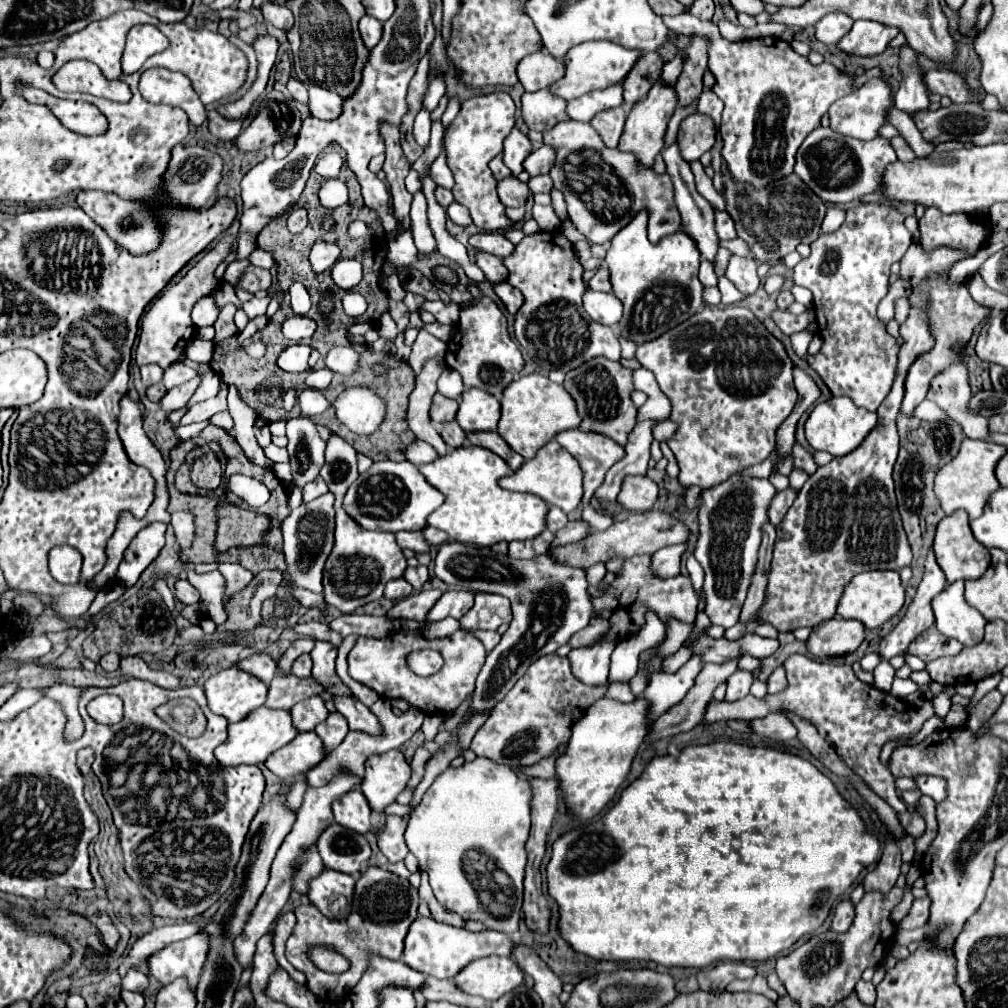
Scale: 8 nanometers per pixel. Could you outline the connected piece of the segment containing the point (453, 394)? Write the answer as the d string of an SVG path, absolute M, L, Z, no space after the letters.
M449 368L439 376L437 386L439 386L439 392L441 394L445 394L447 398L455 398L455 400L459 400L461 398L461 392L465 390L459 372L453 372Z

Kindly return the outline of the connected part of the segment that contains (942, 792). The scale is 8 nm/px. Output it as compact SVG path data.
M921 774L921 776L915 776L913 778L917 788L931 796L935 802L943 802L947 798L947 782L941 778L941 776L927 776L927 774Z

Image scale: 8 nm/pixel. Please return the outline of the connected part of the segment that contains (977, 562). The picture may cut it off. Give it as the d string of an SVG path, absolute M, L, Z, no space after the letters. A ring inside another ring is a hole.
M953 512L951 516L945 516L939 526L937 526L937 534L935 534L935 542L933 542L933 550L935 550L935 558L939 568L943 570L943 574L947 576L947 582L955 582L955 580L975 580L979 578L985 568L989 566L989 550L979 544L969 528L969 518L967 512ZM979 550L979 556L977 556Z

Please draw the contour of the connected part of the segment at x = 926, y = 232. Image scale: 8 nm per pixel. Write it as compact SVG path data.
M929 206L919 220L921 246L931 252L939 246L961 248L971 256L989 238L987 218L969 218L967 214L943 214L939 208Z

